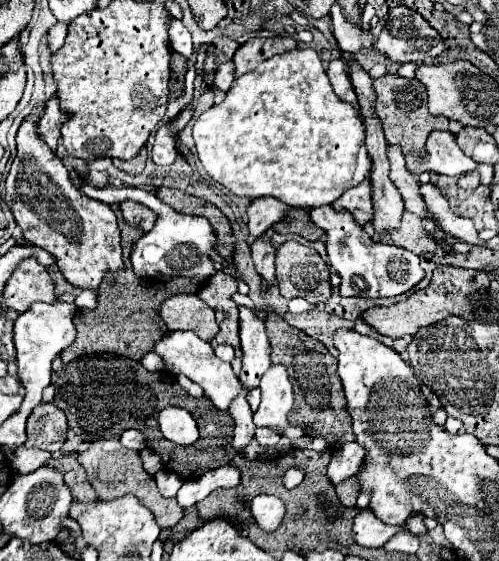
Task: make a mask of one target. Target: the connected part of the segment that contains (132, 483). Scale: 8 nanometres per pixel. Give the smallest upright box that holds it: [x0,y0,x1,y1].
[78,438,184,528]

